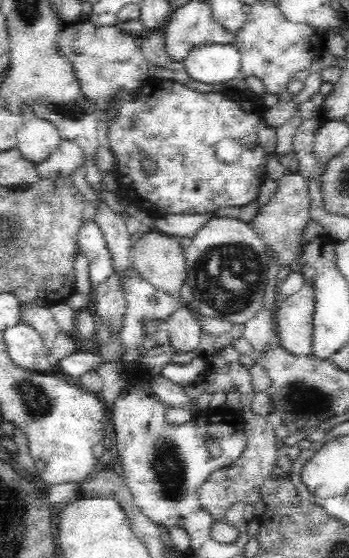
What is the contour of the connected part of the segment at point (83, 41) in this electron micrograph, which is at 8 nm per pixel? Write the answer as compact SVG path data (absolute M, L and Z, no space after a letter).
M80 20L64 26L58 36L58 48L62 56L70 62L74 78L80 86L80 94L86 104L94 110L100 124L100 132L112 130L120 116L122 102L116 102L120 90L142 90L150 80L150 64L142 54L136 36L130 36L116 26L94 26L94 20Z

